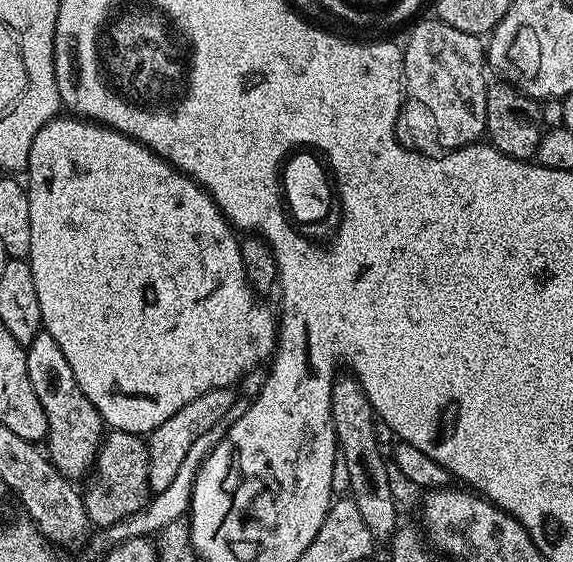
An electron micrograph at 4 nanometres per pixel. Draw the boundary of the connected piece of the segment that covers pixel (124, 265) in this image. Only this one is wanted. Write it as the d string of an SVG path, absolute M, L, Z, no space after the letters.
M58 115L35 135L27 176L31 211L31 251L27 260L35 279L35 291L39 295L41 323L44 332L59 343L59 351L63 351L67 363L71 363L71 371L75 371L75 383L83 395L91 399L109 429L148 435L167 423L179 407L187 407L191 399L199 399L199 395L207 395L207 391L212 389L236 386L236 381L244 373L251 372L260 361L270 360L279 332L274 310L272 313L263 302L257 301L261 299L243 271L241 243L233 226L221 214L211 195L186 173L180 173L158 153L152 153L146 145L134 137L123 135L118 129L98 125L76 115Z

